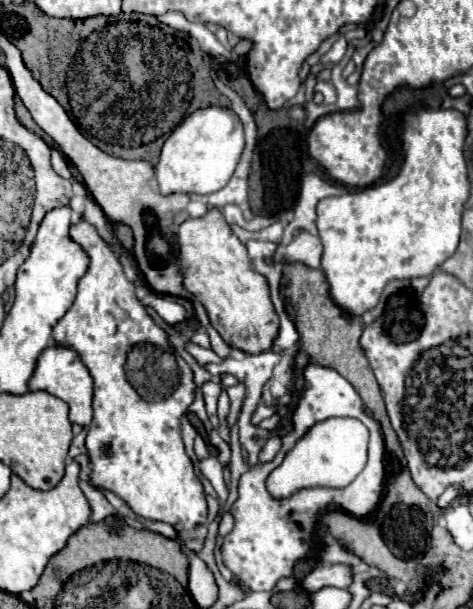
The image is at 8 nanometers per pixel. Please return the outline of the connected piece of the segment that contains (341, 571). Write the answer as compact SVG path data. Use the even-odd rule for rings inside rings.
M322 564L316 566L304 580L302 588L306 592L316 592L324 586L334 586L334 588L346 588L352 584L352 572L344 564Z

